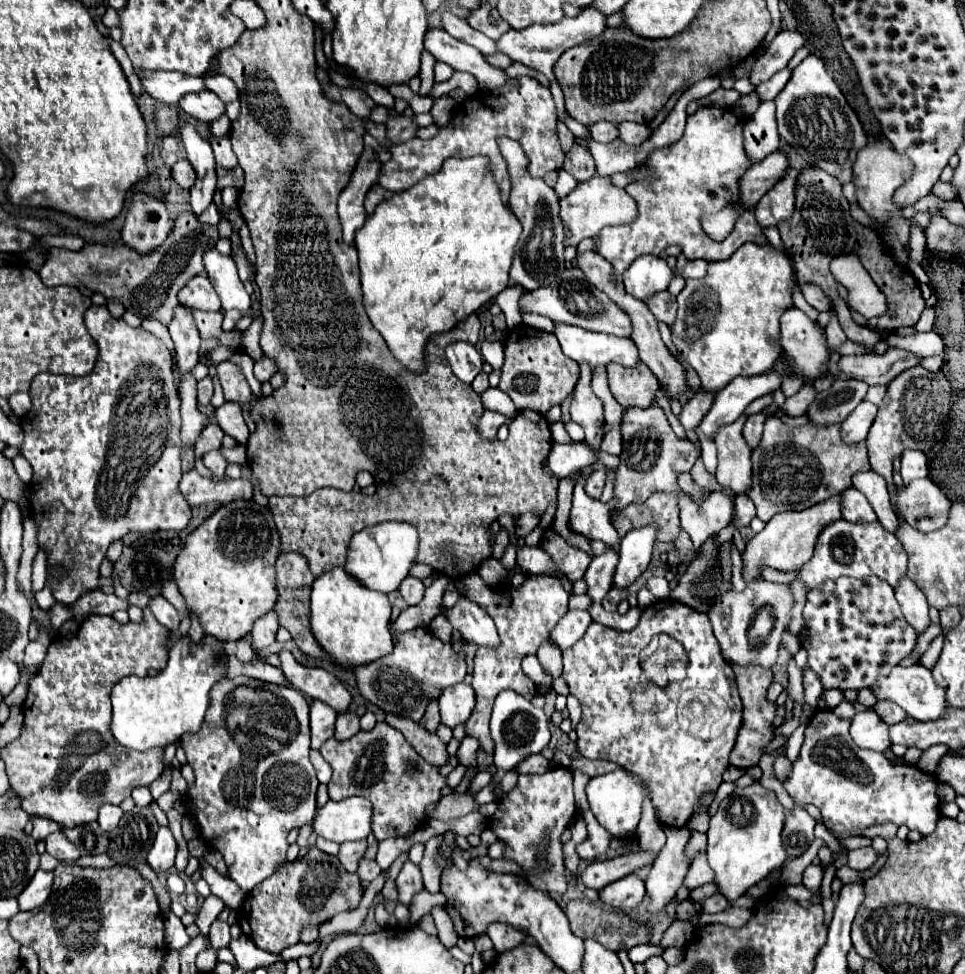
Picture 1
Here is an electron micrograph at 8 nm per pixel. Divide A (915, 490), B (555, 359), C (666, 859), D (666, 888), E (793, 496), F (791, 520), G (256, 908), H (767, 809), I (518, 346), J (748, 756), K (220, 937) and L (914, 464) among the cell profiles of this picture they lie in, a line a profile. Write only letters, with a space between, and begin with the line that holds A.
A
B I
C D
E
F
G
H
J
K
L

